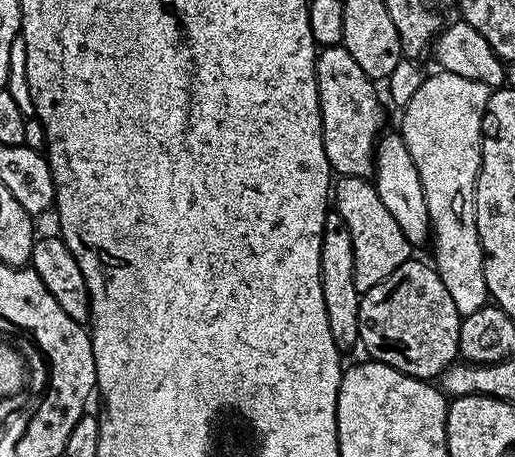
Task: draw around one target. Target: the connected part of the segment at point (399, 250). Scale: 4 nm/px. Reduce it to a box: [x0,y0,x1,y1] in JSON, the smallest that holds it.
[333,175,413,293]

